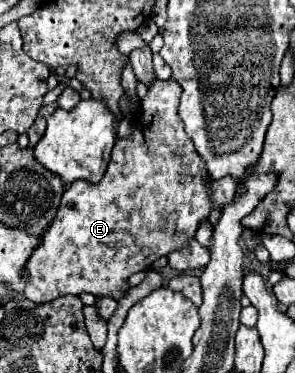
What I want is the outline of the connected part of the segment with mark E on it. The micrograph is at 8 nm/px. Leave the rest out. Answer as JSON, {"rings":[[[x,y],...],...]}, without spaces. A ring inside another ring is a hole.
{"rings":[[[175,79],[155,81],[153,87],[149,87],[147,97],[141,99],[141,113],[137,117],[133,135],[115,143],[111,163],[99,185],[75,181],[65,189],[55,221],[45,231],[39,249],[35,249],[23,267],[27,269],[27,285],[23,295],[29,301],[41,305],[61,295],[79,295],[83,291],[97,297],[121,299],[129,289],[127,279],[133,273],[143,271],[147,265],[153,265],[155,259],[171,253],[173,249],[187,245],[187,241],[195,237],[199,221],[207,219],[213,207],[221,209],[227,201],[231,201],[237,189],[235,181],[231,177],[225,177],[223,181],[211,181],[203,171],[205,161],[197,157],[199,153],[183,131],[183,121],[177,115],[181,91],[183,89]]]}

